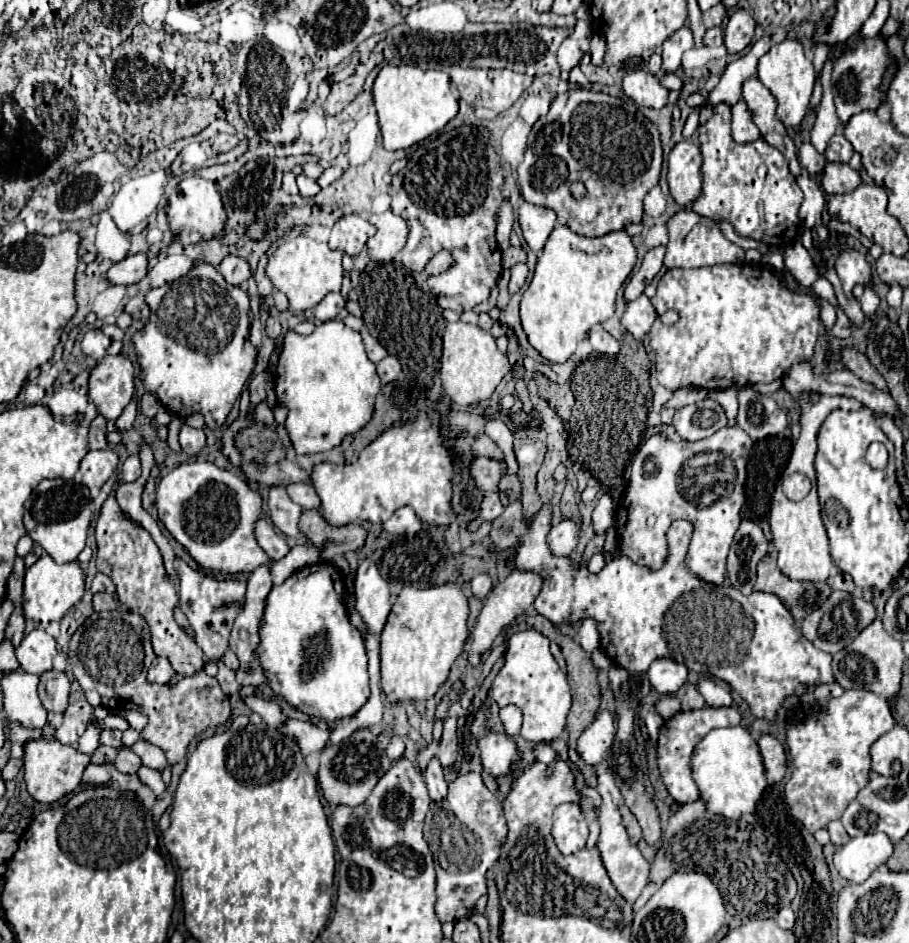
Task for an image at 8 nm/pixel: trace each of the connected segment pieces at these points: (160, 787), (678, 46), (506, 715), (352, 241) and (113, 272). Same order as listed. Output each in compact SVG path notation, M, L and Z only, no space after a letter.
M141 766L139 768L139 778L143 784L147 784L155 796L159 796L163 790L165 790L165 784L161 780L161 772L159 770L153 770L153 768L147 768L147 766Z
M679 28L663 44L663 70L677 72L681 68L681 58L693 48L693 36L689 28Z
M505 706L499 710L499 718L507 730L507 734L511 738L517 738L519 736L519 728L521 728L521 714L515 706Z
M351 214L341 218L333 230L331 230L331 238L329 238L329 246L331 248L339 248L349 256L359 256L359 252L365 248L367 240L375 234L375 226L371 226L365 218L361 218L359 214Z
M133 254L133 256L113 264L107 272L107 278L109 278L111 284L129 286L129 284L135 284L135 282L143 280L147 270L149 270L147 254Z

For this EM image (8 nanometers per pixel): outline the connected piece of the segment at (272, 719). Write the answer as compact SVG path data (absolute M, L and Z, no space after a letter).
M253 696L253 698L251 698L251 710L253 710L253 712L259 712L259 714L263 716L263 720L265 720L269 726L275 726L275 728L281 728L281 726L283 726L283 720L289 720L289 718L283 714L281 706L279 706L277 702L273 702L273 700L263 700L263 698Z

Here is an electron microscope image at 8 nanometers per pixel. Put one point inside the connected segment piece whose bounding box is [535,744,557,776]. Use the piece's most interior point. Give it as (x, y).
(545, 754)

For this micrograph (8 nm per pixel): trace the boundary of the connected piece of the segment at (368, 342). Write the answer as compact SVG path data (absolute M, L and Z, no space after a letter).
M369 332L363 334L363 342L365 342L365 348L367 348L367 356L373 364L377 364L379 360L383 360L387 356L387 350Z

